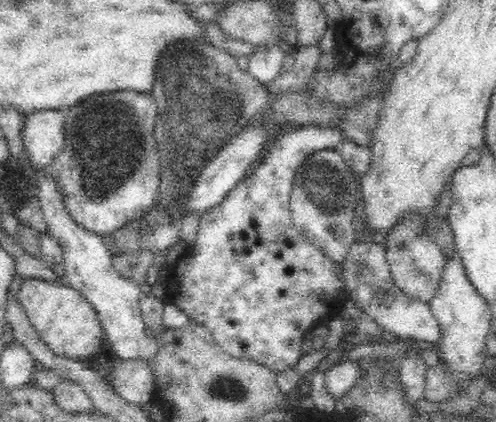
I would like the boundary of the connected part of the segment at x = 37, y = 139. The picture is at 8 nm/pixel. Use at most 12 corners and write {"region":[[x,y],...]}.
{"region":[[66,110],[24,114],[20,148],[34,166],[62,148]]}

